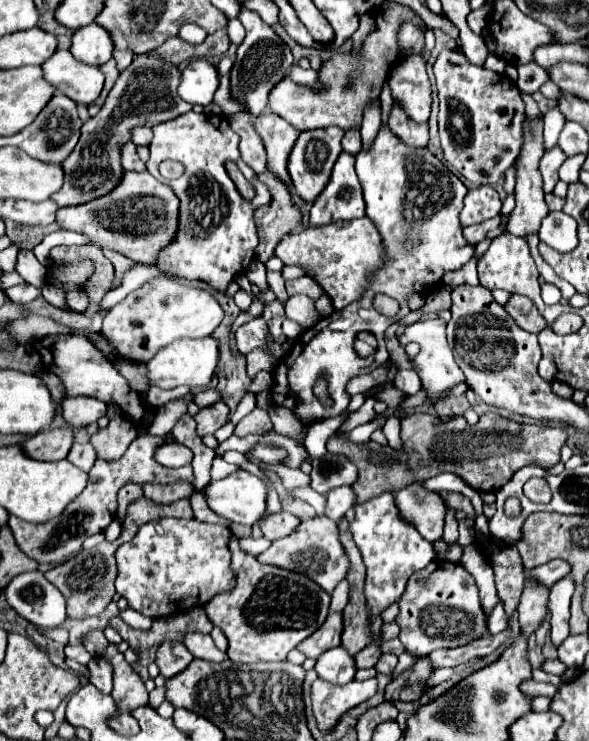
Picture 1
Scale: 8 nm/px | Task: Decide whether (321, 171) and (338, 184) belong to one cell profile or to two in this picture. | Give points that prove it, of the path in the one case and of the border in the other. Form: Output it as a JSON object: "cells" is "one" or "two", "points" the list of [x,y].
{"cells":"two","points":[[313,204],[329,184],[333,167],[343,151]]}

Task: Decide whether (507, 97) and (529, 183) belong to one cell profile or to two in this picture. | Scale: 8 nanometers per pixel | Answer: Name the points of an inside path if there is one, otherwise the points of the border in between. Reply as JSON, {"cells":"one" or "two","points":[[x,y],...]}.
{"cells":"two","points":[[514,163],[517,160],[517,157],[519,156],[524,141],[524,129],[522,124],[524,118],[526,117]]}

